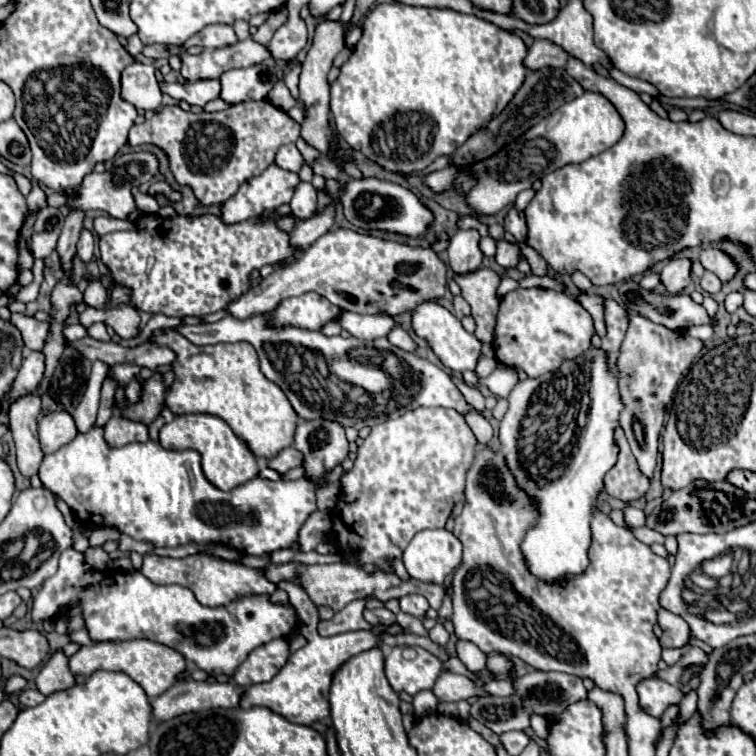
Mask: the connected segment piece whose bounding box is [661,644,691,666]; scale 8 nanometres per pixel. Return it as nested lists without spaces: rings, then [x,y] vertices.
[[[690,644],[685,645],[681,648],[663,648],[661,658],[666,662],[668,666],[673,666],[676,664],[679,659],[685,654],[687,651],[689,651],[691,648]]]

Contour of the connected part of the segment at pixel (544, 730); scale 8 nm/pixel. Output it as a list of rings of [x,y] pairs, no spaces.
[[[532,713],[532,715],[530,715],[530,725],[532,725],[534,733],[536,733],[540,739],[546,739],[546,735],[548,735],[548,723],[546,723],[544,717],[540,717],[538,713]]]

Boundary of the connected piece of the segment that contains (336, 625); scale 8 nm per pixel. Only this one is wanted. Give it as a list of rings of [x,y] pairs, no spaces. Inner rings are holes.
[[[366,597],[366,599],[360,599],[360,601],[352,601],[348,603],[342,611],[338,611],[332,619],[328,621],[320,621],[318,623],[318,633],[322,637],[330,637],[330,635],[338,635],[338,633],[344,633],[344,631],[372,631],[374,627],[362,617],[362,611],[364,611],[364,603],[368,603],[372,597]]]

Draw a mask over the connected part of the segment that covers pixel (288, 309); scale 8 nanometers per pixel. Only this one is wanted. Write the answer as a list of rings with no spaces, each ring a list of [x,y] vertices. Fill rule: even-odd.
[[[310,291],[280,301],[280,305],[268,315],[268,325],[272,327],[292,325],[298,329],[320,331],[326,323],[338,319],[340,313],[342,313],[340,307],[332,305],[326,297]]]

